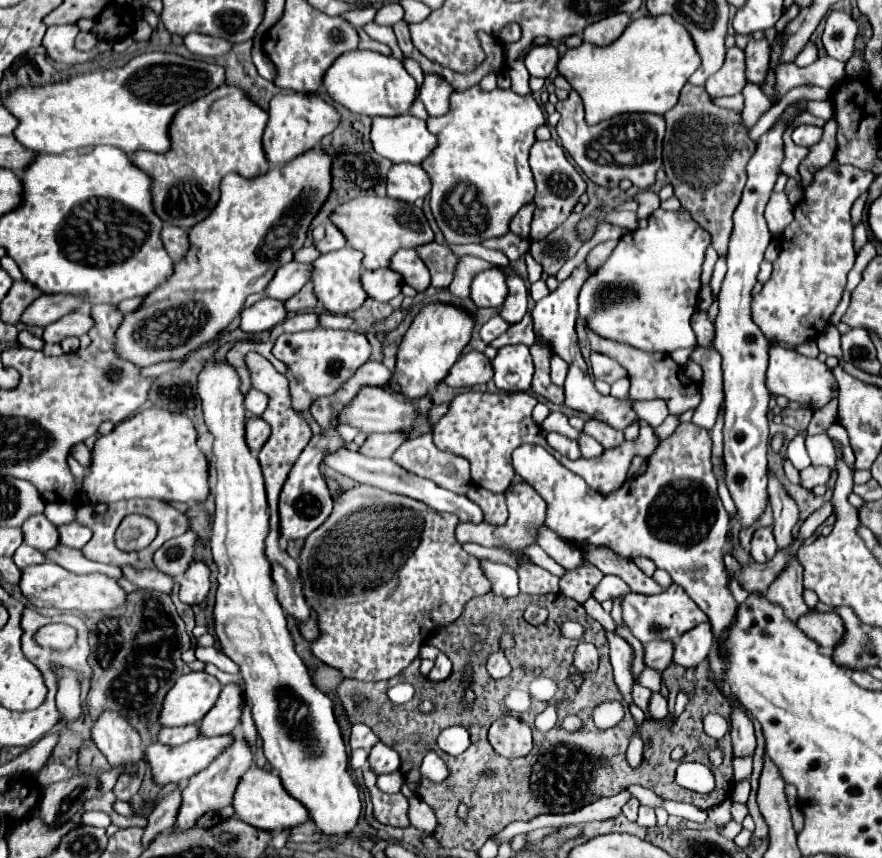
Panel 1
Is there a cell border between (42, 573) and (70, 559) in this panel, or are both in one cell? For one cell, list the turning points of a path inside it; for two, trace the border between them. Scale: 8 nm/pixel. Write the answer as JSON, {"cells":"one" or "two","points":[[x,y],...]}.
{"cells":"two","points":[[45,561],[58,564],[58,566],[76,574],[99,572],[117,579]]}

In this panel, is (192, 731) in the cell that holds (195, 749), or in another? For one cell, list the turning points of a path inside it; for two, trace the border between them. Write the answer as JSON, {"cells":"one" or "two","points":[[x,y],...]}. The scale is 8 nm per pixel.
{"cells":"two","points":[[157,743],[165,744],[169,747],[176,747],[181,746],[182,744],[189,742],[190,740],[196,739],[199,736]]}

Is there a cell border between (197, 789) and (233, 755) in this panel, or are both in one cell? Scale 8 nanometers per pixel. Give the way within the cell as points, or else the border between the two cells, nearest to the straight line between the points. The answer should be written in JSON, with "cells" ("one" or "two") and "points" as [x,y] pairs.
{"cells":"one","points":[[225,784]]}

